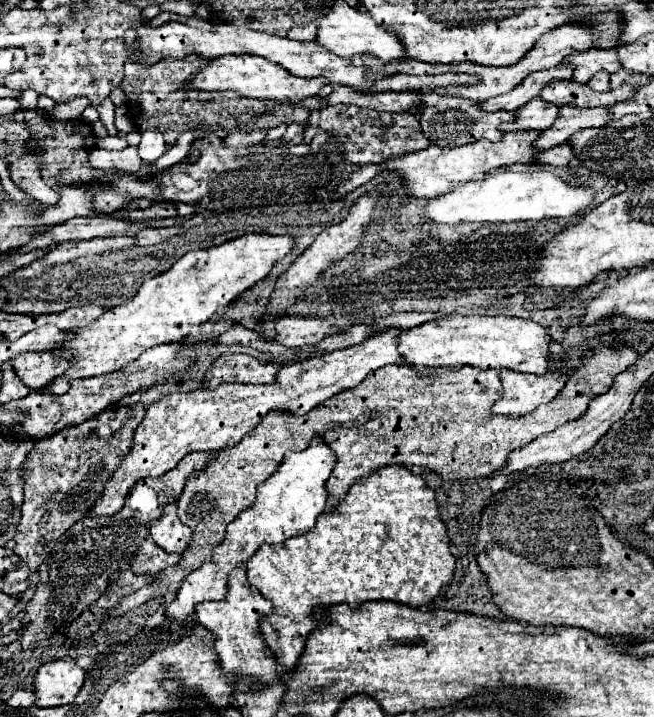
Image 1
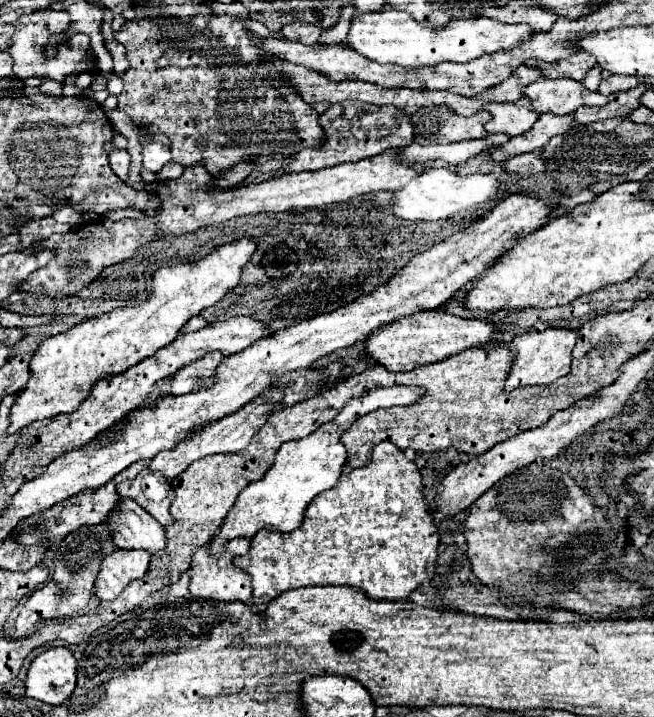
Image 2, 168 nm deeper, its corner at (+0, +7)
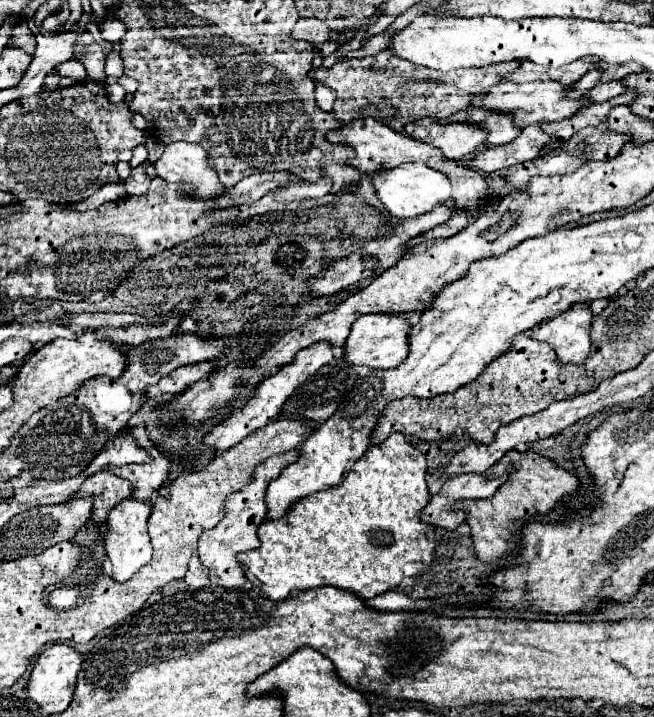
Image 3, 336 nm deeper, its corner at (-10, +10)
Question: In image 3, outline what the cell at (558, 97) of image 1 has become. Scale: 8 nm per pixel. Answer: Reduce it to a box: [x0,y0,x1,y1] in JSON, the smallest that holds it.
[469,80,591,128]

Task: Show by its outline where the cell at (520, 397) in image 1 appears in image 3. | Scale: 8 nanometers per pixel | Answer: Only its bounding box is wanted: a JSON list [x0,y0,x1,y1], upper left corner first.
[533,304,593,364]

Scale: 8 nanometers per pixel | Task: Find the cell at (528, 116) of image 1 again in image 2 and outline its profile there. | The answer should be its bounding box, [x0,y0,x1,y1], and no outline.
[485,97,539,135]

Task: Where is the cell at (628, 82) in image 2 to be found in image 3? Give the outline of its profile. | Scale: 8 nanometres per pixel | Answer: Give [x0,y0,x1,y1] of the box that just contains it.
[587,82,625,104]

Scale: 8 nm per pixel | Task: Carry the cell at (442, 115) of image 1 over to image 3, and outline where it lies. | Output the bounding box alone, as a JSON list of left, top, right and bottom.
[405,120,487,160]

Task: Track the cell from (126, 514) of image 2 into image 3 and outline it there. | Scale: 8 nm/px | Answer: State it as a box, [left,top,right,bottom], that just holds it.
[75,470,131,524]

